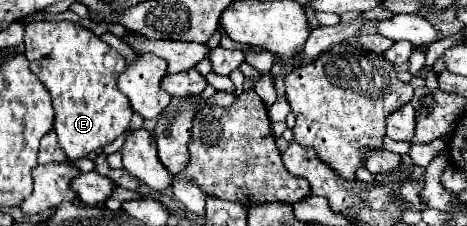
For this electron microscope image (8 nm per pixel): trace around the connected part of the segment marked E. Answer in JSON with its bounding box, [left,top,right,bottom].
[25,21,133,161]

